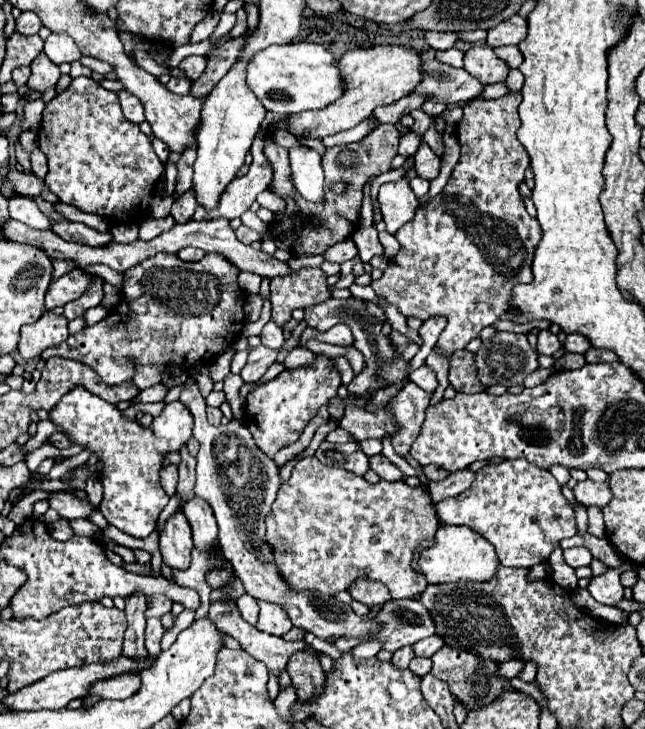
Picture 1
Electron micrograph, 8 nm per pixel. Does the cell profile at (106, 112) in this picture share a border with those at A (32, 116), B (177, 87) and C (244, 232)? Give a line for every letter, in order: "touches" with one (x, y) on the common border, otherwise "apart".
A: touches (41, 113)
B: apart
C: apart

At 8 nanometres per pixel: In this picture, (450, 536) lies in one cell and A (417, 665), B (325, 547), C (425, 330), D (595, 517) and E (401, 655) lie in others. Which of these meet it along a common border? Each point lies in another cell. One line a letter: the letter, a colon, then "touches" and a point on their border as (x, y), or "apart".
A: apart
B: touches (425, 577)
C: apart
D: apart
E: apart

